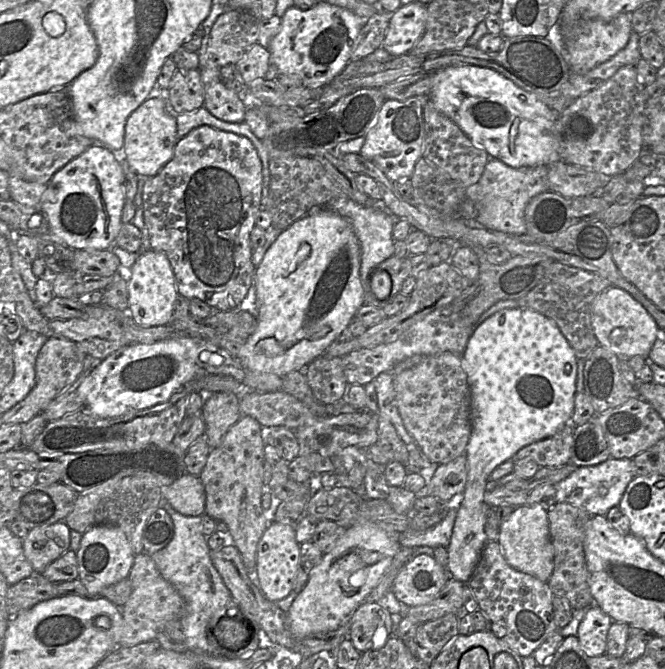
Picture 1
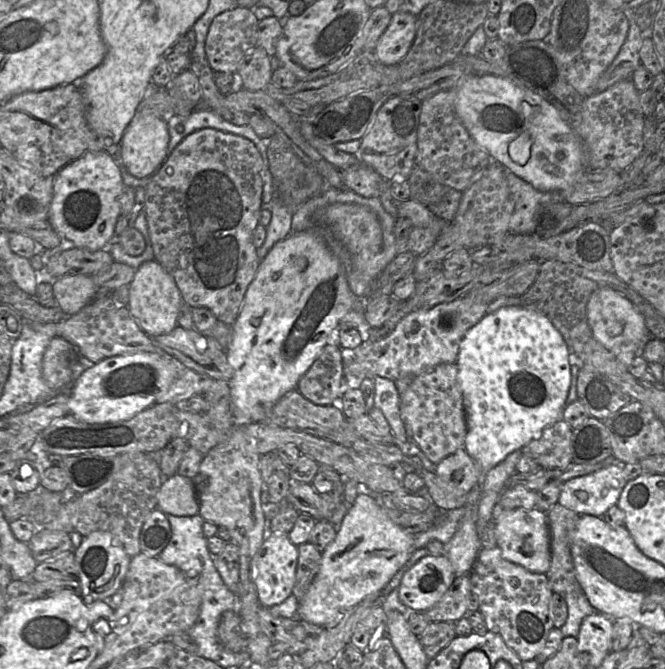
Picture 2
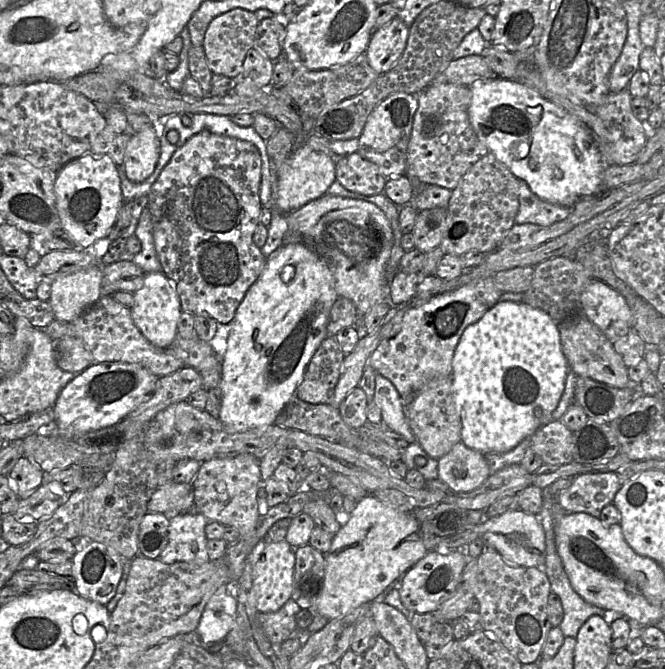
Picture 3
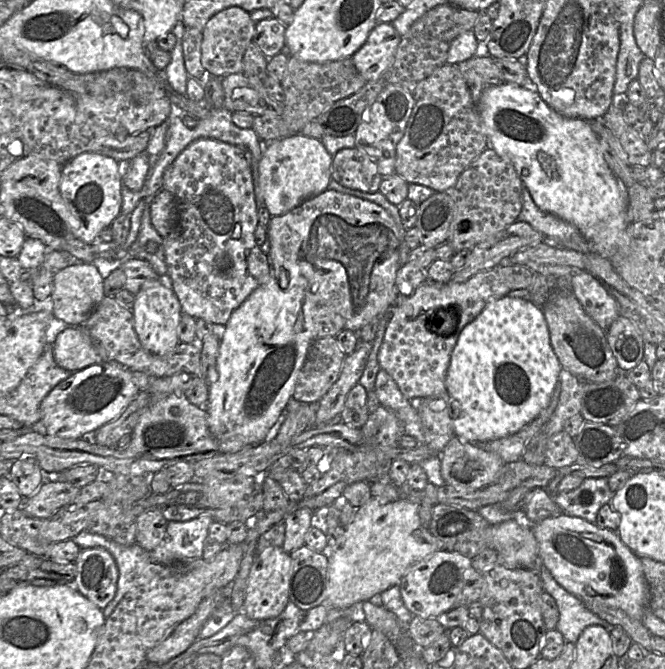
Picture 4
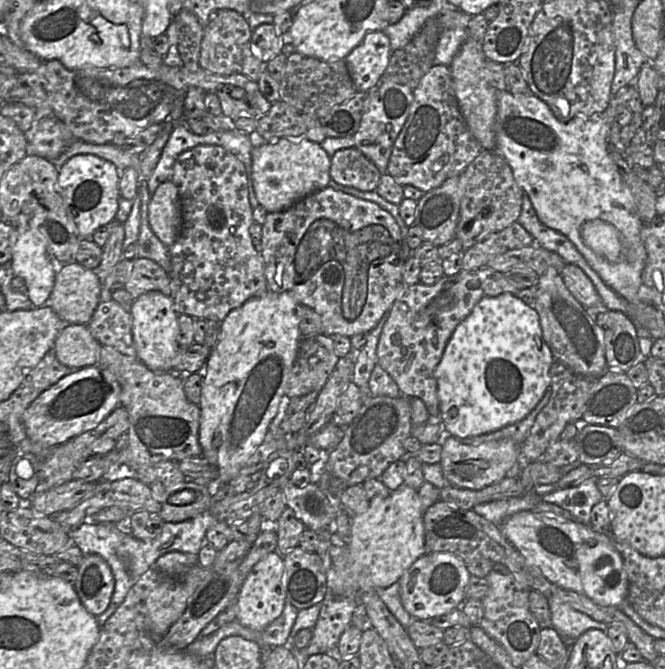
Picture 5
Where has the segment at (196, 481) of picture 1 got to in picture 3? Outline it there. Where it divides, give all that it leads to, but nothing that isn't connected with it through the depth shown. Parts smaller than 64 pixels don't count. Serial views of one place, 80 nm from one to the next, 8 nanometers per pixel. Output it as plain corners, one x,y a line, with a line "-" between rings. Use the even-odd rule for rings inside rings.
171,481
160,486
148,502
148,512
163,513
169,520
194,510
194,492
191,484

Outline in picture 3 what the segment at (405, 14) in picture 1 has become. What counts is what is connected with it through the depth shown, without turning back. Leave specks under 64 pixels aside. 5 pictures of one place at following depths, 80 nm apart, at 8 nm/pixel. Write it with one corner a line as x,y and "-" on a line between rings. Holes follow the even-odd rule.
399,17
373,31
364,53
377,74
389,71
399,60
406,48
409,31
410,28

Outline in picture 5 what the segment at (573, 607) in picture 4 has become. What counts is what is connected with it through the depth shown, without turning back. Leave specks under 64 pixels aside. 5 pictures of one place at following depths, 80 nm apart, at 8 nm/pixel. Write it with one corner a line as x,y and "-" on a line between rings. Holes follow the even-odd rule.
546,598
550,607
552,628
563,638
576,640
589,629
598,629
607,633
609,625
595,621
559,599

